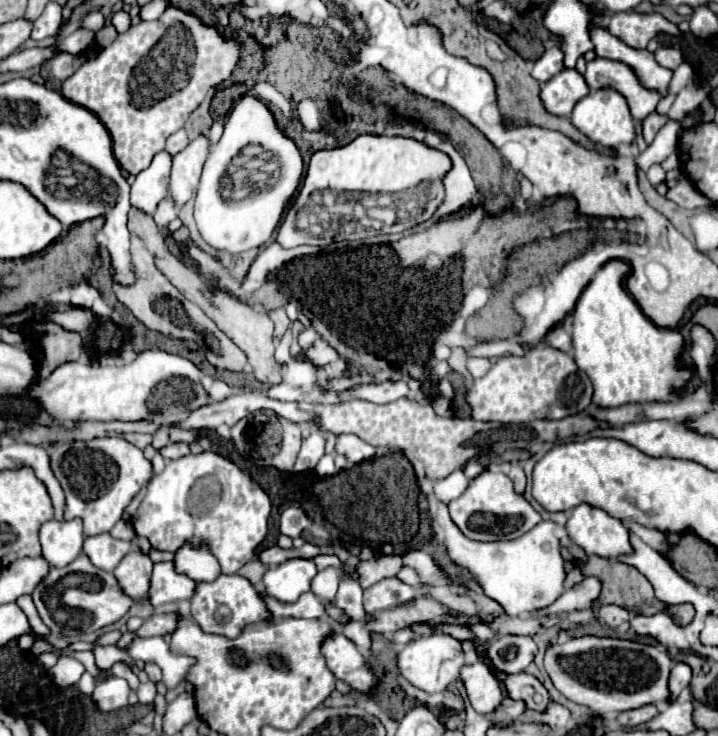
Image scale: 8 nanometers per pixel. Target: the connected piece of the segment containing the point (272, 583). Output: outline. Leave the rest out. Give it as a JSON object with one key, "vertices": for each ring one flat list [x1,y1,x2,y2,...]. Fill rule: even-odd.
{"vertices":[[288,559,264,575,264,589,268,595,284,603,294,603,304,591,310,589,310,581,316,575,316,565,312,559]]}

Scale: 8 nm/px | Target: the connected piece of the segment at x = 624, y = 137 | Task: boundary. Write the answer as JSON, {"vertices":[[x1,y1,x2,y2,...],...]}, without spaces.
{"vertices":[[598,89,588,93,582,101,576,103,570,121,590,141,610,149,618,149,620,145,632,145,636,141,636,121,628,109,626,99,614,89]]}

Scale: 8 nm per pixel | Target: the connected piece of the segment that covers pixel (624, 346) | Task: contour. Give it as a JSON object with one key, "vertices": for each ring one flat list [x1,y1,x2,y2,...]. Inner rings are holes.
{"vertices":[[608,261,598,275,590,281,590,285,580,295,572,319,574,319,574,361,592,381,594,387,594,403,598,407,620,407,626,403,650,403,662,401,670,403,682,395,680,389,688,387,694,377,694,369,678,363,682,351,686,349,686,339,676,329,662,329,650,323,642,309,632,299,632,295,622,287,622,279,628,275,628,265,624,261]]}

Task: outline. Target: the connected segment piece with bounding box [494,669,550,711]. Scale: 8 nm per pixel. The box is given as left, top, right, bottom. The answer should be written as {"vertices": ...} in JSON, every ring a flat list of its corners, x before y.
{"vertices":[[494,671,496,673,496,679,504,683,504,689,506,689,506,695,514,701,524,701,526,707,530,709,536,709,536,711,544,711,548,701,550,701,550,695,548,691,544,689,544,685,530,673,514,673,514,675,508,675,504,671]]}

